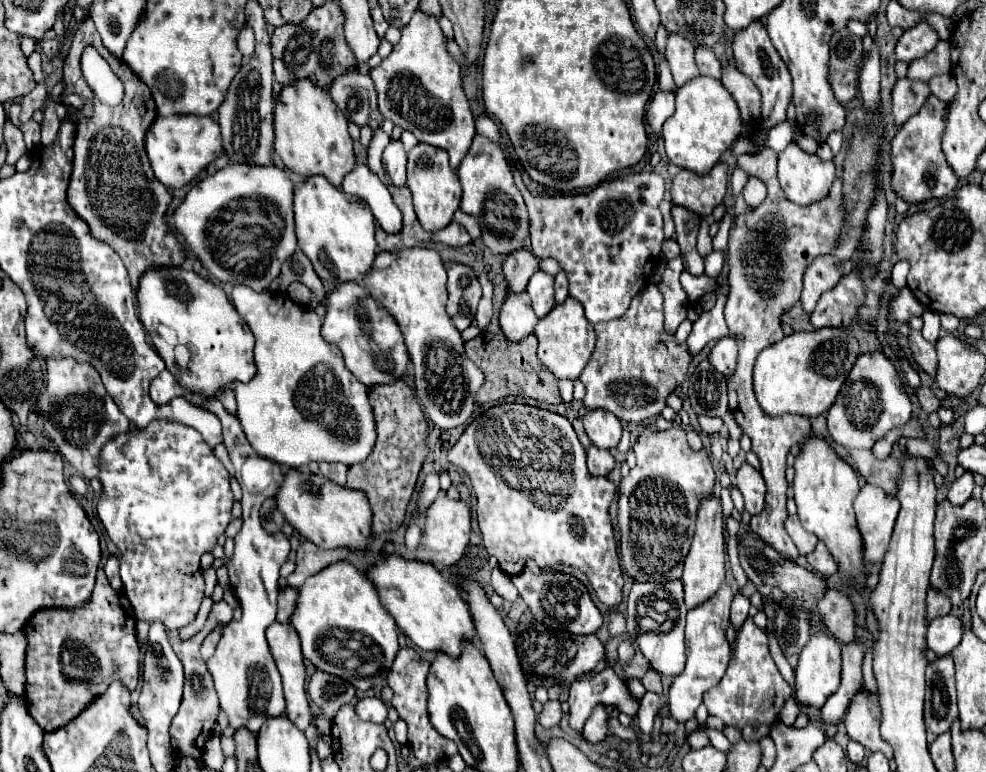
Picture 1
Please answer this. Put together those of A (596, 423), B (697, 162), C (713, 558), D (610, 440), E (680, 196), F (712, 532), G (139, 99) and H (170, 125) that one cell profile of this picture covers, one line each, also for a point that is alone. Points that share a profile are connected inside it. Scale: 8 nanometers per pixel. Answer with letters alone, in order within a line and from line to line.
A D
B
C F
E
G
H

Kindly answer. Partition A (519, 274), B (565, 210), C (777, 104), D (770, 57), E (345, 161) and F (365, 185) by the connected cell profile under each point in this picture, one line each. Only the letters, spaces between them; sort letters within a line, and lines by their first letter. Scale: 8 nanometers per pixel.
A
B
C D
E
F

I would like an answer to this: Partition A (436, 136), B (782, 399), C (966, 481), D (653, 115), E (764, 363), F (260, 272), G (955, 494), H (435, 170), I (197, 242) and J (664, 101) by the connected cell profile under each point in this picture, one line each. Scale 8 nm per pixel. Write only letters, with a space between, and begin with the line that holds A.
A
B E
C G
D J
F I
H

